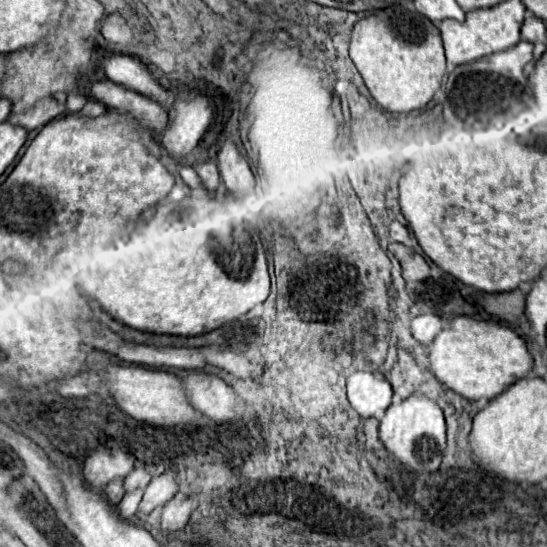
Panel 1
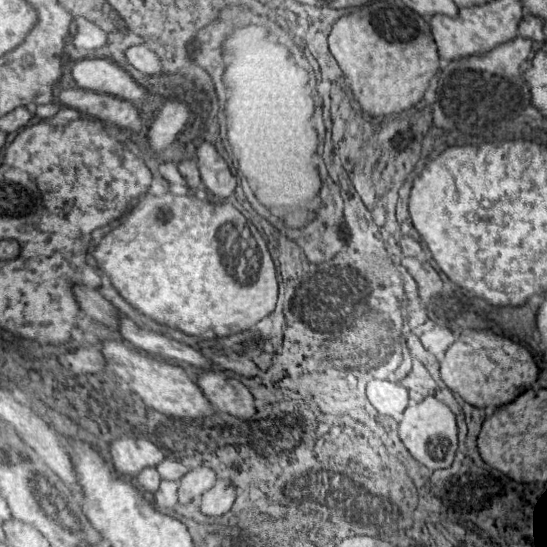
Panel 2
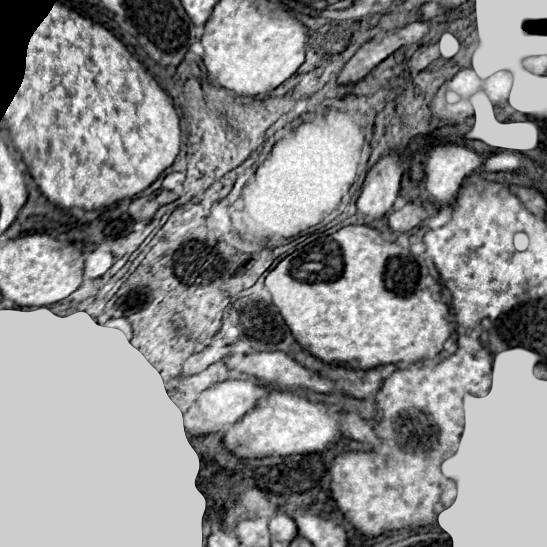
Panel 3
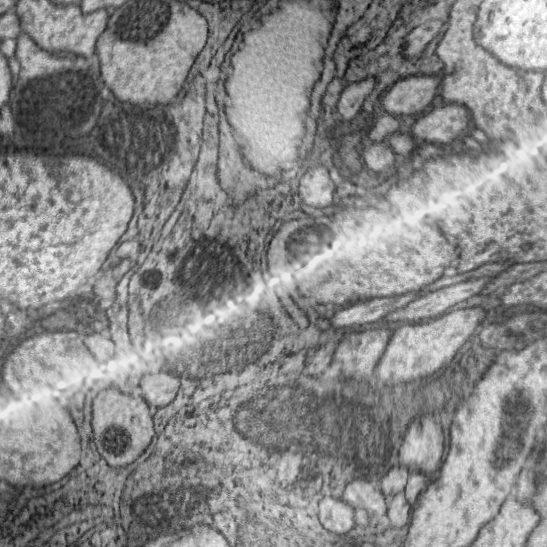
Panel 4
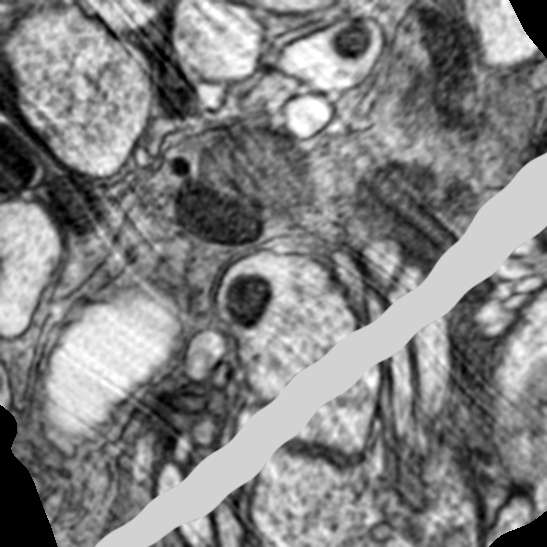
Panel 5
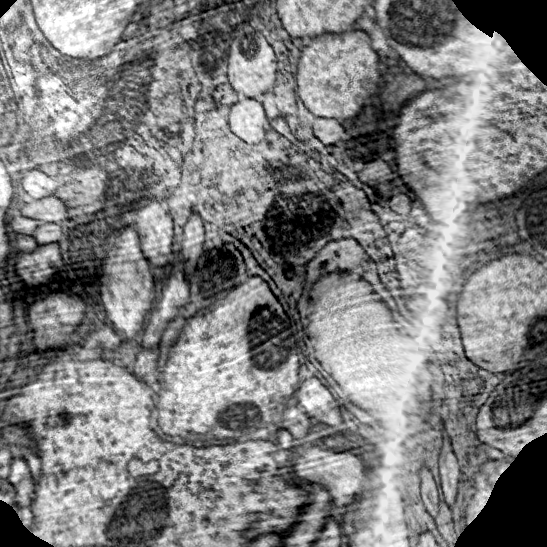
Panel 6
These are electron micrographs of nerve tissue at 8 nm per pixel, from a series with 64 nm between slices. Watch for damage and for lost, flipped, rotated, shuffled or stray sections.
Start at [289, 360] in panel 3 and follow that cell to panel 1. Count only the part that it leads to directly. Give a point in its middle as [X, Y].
[179, 358]

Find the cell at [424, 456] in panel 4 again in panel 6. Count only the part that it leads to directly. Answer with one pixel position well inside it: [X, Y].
[36, 269]

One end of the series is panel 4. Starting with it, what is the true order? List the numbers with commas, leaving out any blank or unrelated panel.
4, 5, 2, 1, 6, 3

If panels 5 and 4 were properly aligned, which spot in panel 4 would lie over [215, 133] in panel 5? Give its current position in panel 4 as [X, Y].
[132, 334]

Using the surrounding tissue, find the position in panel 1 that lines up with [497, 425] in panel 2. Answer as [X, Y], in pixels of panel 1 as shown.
[489, 419]

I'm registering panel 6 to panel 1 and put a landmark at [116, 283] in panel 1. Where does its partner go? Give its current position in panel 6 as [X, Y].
[181, 403]

